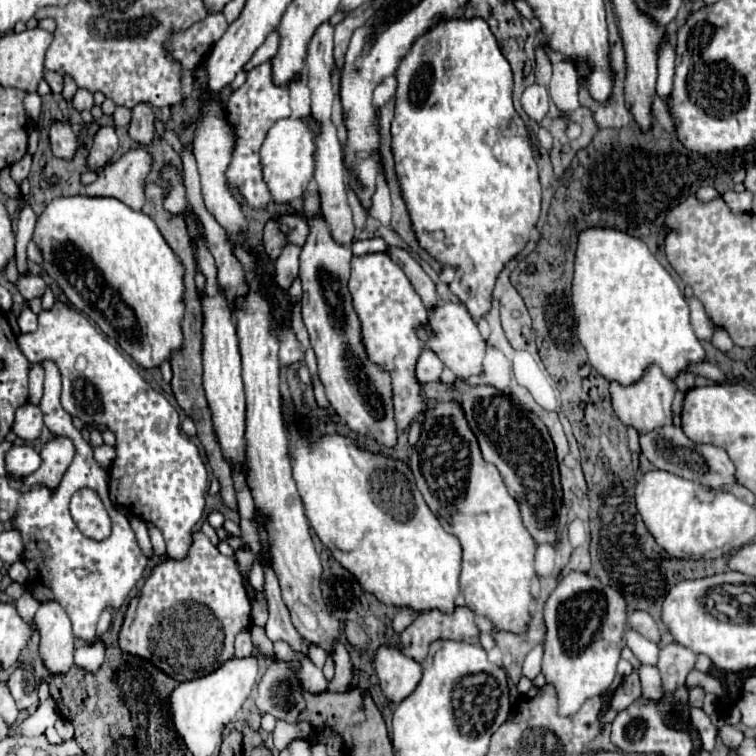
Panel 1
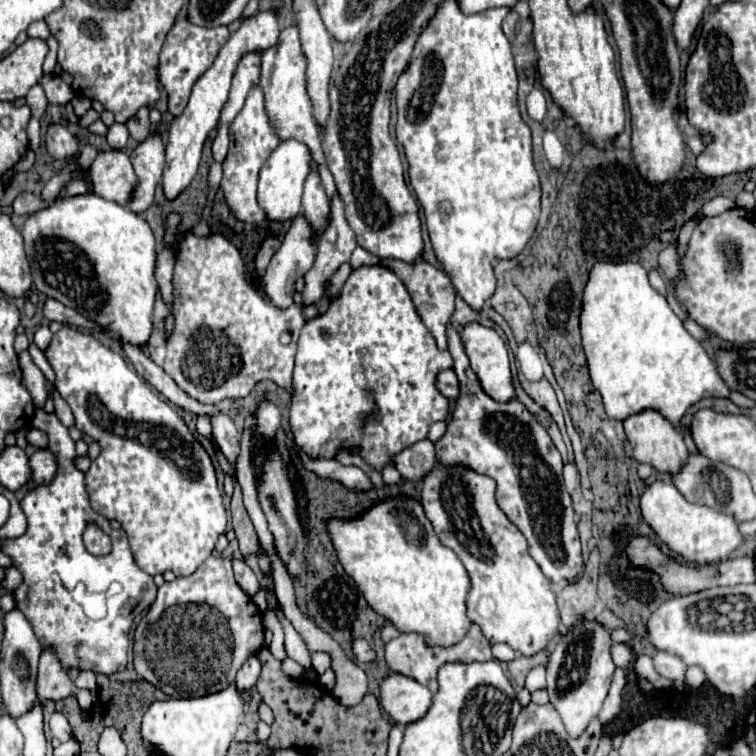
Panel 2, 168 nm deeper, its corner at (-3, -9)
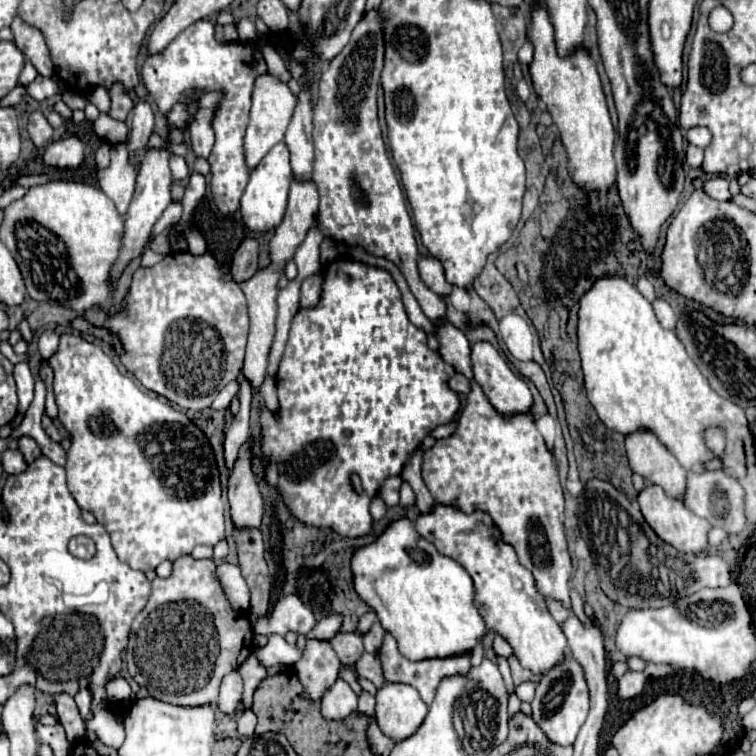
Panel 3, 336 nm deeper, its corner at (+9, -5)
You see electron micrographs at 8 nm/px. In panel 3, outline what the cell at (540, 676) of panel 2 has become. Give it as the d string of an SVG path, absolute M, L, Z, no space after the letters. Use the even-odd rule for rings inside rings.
M526 680L526 682L518 684L518 686L516 686L516 694L518 694L518 698L520 698L522 702L530 702L530 700L534 698L534 682Z

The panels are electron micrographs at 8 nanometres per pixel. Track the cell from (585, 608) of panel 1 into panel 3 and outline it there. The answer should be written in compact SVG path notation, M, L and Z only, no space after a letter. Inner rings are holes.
M568 652L564 662L558 662L556 666L552 666L552 670L540 676L536 684L536 696L532 700L532 716L552 742L568 746L574 744L576 734L586 720L586 714L588 714L588 684L584 678L584 670L580 662L572 658L572 652Z

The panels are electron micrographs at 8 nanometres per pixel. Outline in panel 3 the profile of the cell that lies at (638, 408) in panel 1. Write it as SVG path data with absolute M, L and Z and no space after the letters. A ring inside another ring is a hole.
M640 428L626 436L626 456L630 468L664 488L672 498L682 498L686 470L676 456L656 438L652 430Z

